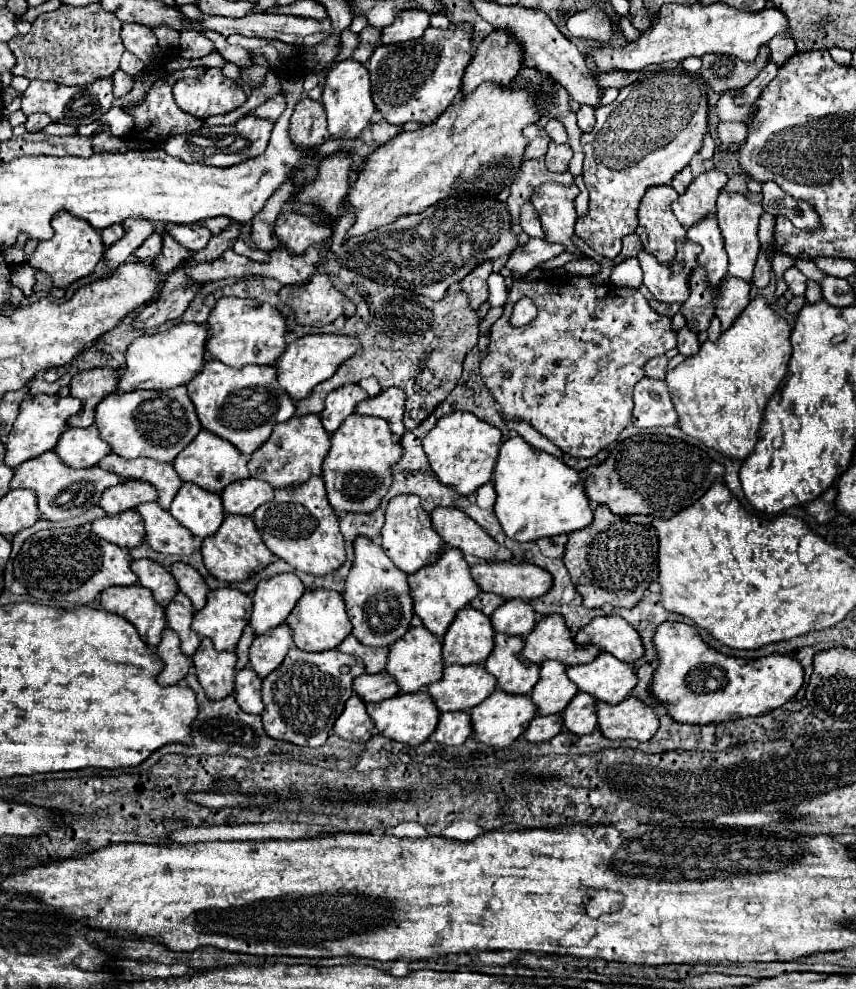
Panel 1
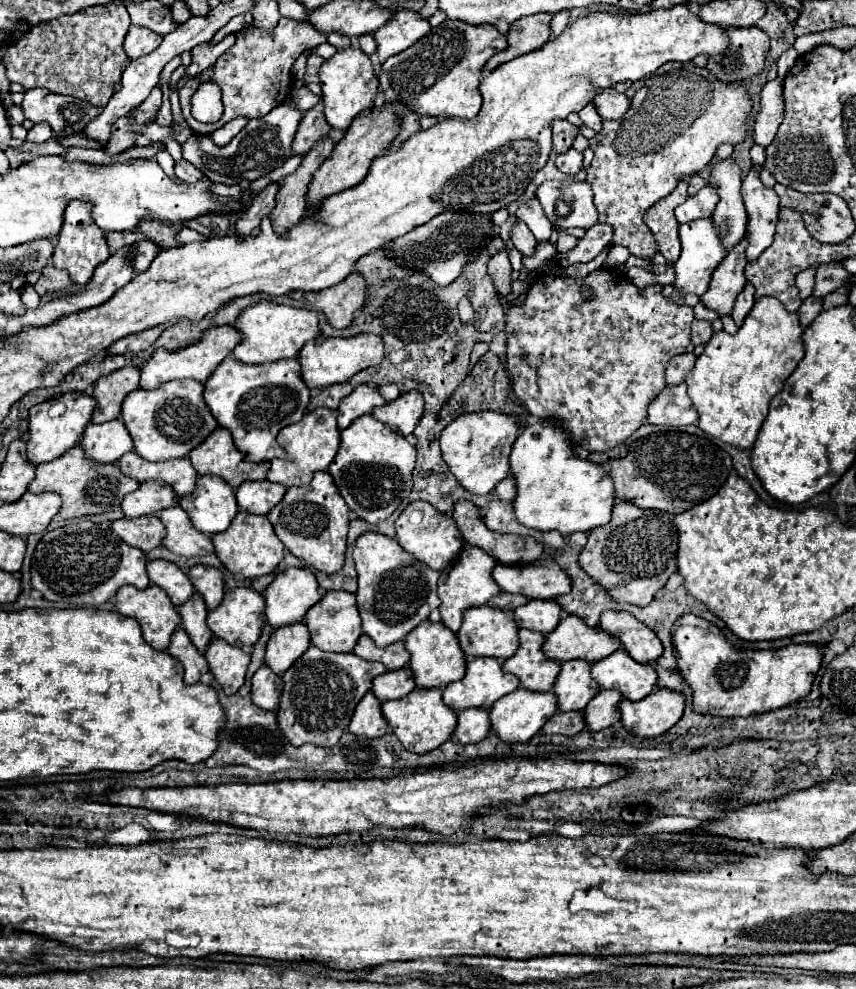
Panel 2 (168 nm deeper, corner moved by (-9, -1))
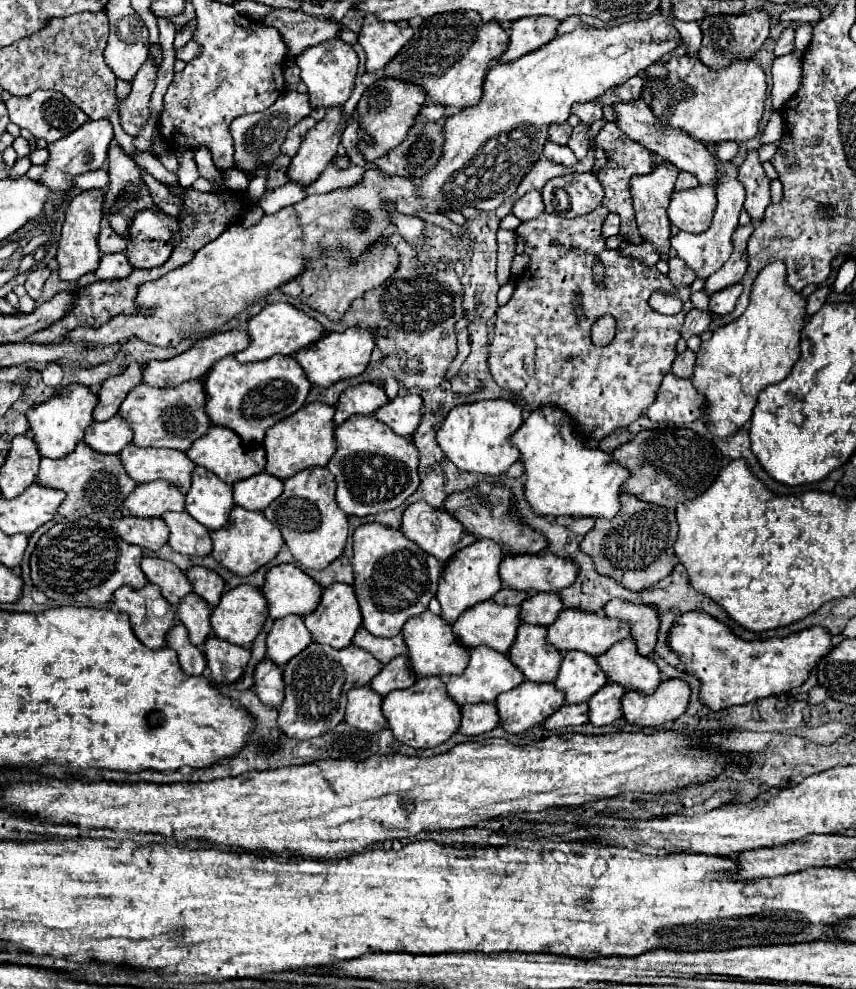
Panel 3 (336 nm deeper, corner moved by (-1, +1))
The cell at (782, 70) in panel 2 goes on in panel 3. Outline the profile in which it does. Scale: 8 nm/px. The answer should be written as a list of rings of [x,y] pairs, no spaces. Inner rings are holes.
[[[790,26],[782,32],[782,36],[778,38],[778,44],[774,48],[774,56],[784,56],[794,50],[794,32],[796,32],[796,26]]]

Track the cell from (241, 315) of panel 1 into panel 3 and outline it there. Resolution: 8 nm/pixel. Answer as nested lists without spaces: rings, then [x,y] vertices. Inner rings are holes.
[[[274,302],[274,304],[264,306],[260,314],[256,314],[248,320],[248,334],[250,334],[252,342],[244,352],[236,354],[236,360],[240,360],[240,362],[260,362],[260,360],[268,360],[276,354],[290,356],[290,354],[318,342],[324,336],[324,328],[320,322],[316,322],[308,314],[300,312],[292,304]]]

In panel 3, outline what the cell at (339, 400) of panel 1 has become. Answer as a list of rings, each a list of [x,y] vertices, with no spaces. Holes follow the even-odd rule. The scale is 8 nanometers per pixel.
[[[364,382],[360,386],[348,388],[336,404],[334,422],[336,422],[336,426],[340,426],[354,414],[374,414],[386,402],[388,402],[388,396],[380,384]]]

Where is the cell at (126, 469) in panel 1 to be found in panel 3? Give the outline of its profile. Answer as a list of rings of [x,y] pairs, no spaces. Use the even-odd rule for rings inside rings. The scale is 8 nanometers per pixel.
[[[128,444],[120,452],[120,458],[128,476],[136,484],[166,480],[174,484],[182,494],[190,490],[190,474],[196,468],[196,464],[186,456],[186,452],[138,448],[134,444]]]

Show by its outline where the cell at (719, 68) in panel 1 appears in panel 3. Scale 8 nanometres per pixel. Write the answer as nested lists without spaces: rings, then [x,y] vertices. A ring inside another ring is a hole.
[[[752,10],[742,14],[718,14],[708,16],[700,22],[702,28],[702,46],[698,50],[698,58],[712,70],[726,68],[732,58],[746,60],[756,54],[756,50],[764,44],[770,34],[770,16],[764,10]]]

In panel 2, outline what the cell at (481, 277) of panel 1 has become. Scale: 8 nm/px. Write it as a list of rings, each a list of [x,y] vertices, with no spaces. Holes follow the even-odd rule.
[[[496,252],[490,262],[488,262],[488,276],[492,278],[496,292],[500,294],[500,298],[504,298],[510,292],[510,260],[508,260],[508,252]]]

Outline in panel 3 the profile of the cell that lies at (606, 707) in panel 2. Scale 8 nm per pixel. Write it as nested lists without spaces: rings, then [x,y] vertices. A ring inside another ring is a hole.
[[[608,682],[602,690],[598,690],[590,700],[590,722],[594,726],[606,726],[612,724],[622,716],[622,696],[624,688],[620,684]]]

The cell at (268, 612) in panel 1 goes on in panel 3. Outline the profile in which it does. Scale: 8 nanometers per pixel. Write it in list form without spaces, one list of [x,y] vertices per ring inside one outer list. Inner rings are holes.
[[[278,564],[268,570],[262,594],[270,606],[270,618],[288,614],[306,616],[320,604],[322,588],[294,564]]]

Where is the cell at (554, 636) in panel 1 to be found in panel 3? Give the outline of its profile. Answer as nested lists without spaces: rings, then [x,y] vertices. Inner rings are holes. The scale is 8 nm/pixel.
[[[568,608],[562,610],[560,616],[556,618],[556,622],[548,628],[548,642],[558,648],[560,652],[570,652],[570,650],[582,650],[590,656],[600,656],[604,654],[612,644],[624,640],[630,636],[630,628],[628,624],[616,620],[616,618],[608,618],[606,614],[592,614],[592,612],[578,612],[578,608]]]

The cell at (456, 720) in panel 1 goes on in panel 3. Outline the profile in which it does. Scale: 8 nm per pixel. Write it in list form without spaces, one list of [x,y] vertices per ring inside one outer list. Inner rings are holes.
[[[468,704],[462,706],[462,724],[460,732],[466,736],[478,736],[490,732],[500,722],[498,710],[494,704]]]

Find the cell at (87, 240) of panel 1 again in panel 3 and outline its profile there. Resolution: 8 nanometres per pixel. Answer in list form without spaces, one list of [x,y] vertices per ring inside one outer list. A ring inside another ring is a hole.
[[[92,188],[84,190],[72,198],[66,210],[66,222],[62,226],[62,236],[58,244],[58,264],[60,264],[60,278],[66,282],[76,282],[80,276],[94,272],[98,268],[100,250],[98,250],[98,232],[102,220],[102,206],[104,206],[104,190]]]

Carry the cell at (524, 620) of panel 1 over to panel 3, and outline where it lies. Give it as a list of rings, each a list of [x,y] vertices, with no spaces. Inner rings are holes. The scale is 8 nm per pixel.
[[[540,592],[540,594],[532,594],[528,600],[524,600],[522,604],[522,622],[528,624],[538,624],[538,626],[550,626],[560,610],[562,610],[562,600],[558,594],[550,594],[550,592]]]

